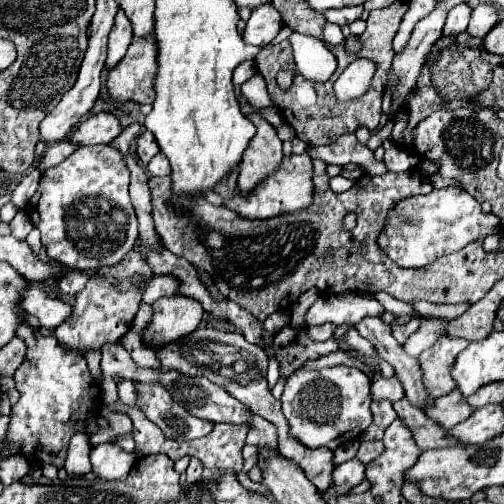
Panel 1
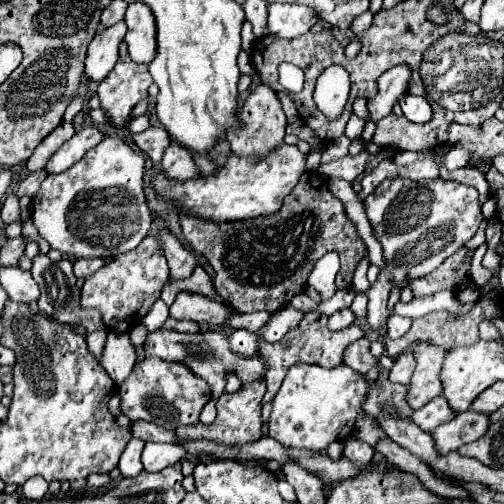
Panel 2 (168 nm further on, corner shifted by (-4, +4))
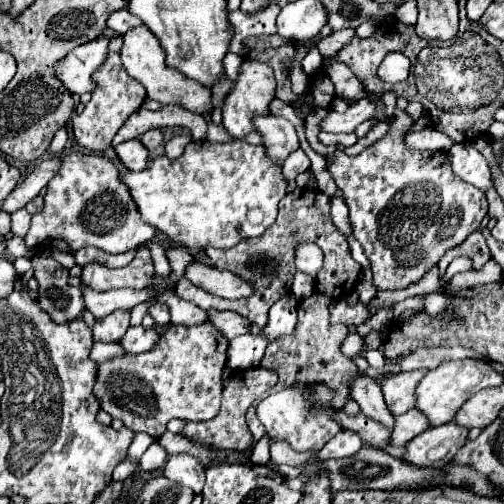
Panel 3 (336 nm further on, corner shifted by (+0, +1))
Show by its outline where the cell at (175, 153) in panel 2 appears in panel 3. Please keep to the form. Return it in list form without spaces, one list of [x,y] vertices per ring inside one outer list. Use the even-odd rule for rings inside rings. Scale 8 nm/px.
[[[172,137],[166,145],[164,145],[164,153],[168,155],[168,159],[178,159],[184,153],[184,147],[192,141],[192,137]]]

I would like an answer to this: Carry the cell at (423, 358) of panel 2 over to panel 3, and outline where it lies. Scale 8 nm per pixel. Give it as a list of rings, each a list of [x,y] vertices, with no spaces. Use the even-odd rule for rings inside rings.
[[[424,369],[398,373],[382,383],[384,399],[394,415],[402,415],[416,405],[416,383],[420,383],[426,373]]]

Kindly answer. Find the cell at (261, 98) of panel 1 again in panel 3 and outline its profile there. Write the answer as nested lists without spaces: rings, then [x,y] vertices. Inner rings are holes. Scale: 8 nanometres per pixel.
[[[275,98],[274,103],[270,105],[270,113],[276,115],[276,117],[284,117],[284,119],[288,119],[290,123],[294,123],[294,127],[298,129],[300,143],[302,143],[302,137],[304,137],[304,121],[298,117],[298,113],[296,113],[296,109],[294,109],[292,105],[288,105],[288,103],[284,103],[284,101]]]

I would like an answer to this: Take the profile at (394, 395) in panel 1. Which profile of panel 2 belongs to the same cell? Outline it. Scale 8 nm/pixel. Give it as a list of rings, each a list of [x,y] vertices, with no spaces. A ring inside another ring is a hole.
[[[412,350],[402,352],[402,354],[396,358],[396,362],[394,362],[392,370],[390,370],[390,380],[392,380],[392,382],[398,382],[398,384],[408,384],[410,376],[412,376],[412,372],[414,372],[414,364],[416,364],[414,352],[412,352]]]

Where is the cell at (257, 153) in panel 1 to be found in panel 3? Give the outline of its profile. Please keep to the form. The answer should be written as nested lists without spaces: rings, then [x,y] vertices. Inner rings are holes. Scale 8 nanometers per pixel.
[[[246,59],[242,63],[240,77],[238,77],[234,89],[230,91],[230,95],[226,97],[226,101],[222,105],[222,115],[224,115],[222,125],[230,133],[232,139],[244,139],[248,133],[256,131],[254,117],[270,113],[270,103],[274,99],[274,91],[276,91],[276,81],[274,81],[272,67],[268,67],[264,63],[258,63],[258,61],[248,61]]]

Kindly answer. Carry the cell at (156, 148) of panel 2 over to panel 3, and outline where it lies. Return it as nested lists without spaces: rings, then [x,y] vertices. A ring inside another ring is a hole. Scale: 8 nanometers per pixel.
[[[130,139],[130,141],[116,145],[116,153],[130,171],[144,171],[144,167],[148,167],[150,153],[138,139]]]

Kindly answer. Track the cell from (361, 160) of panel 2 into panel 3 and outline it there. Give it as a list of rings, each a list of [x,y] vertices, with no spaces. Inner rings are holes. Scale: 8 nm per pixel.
[[[396,109],[392,131],[382,141],[360,155],[346,155],[342,149],[326,155],[328,171],[350,207],[354,237],[370,259],[378,291],[406,289],[420,281],[448,249],[476,231],[488,213],[486,195],[452,175],[448,153],[412,151],[404,145],[402,137],[410,125],[406,111]]]

